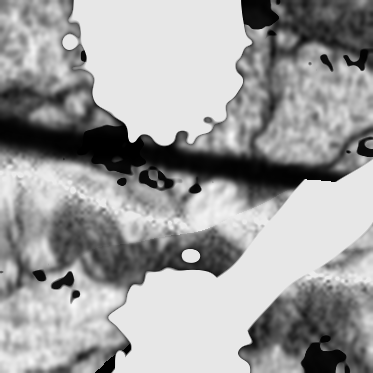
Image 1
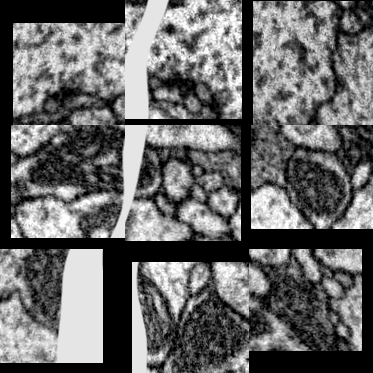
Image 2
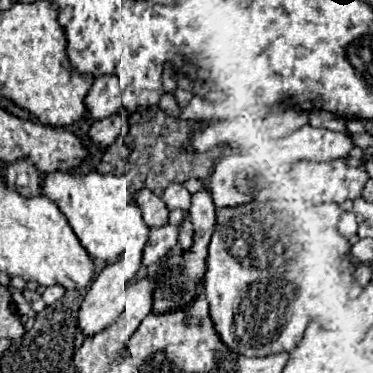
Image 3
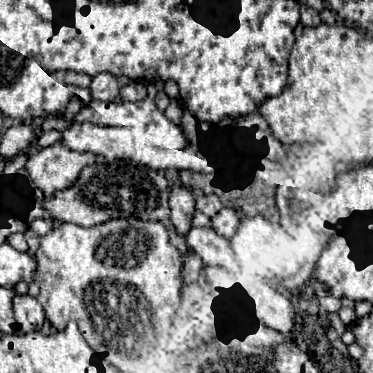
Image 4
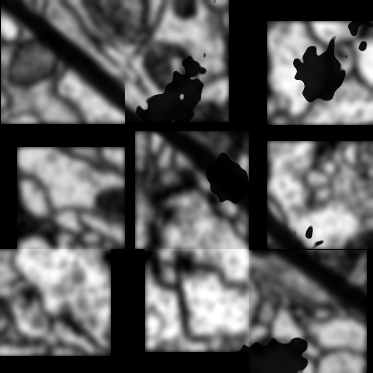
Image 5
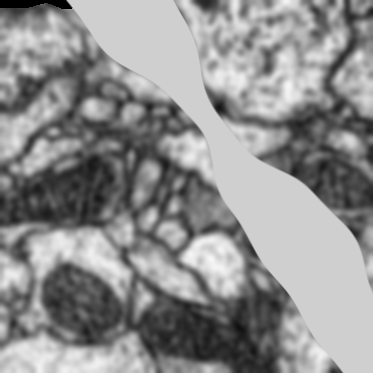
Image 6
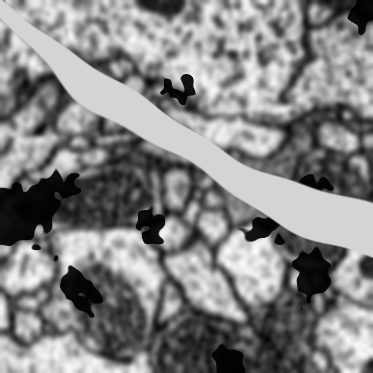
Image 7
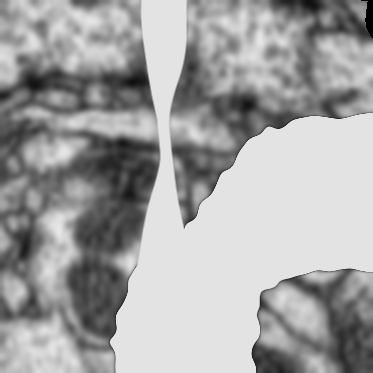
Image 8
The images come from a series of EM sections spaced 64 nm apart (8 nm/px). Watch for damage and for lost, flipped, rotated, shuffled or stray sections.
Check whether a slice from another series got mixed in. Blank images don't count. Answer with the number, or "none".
5

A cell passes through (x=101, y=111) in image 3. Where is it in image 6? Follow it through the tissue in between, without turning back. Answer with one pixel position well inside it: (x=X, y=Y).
(x=351, y=143)

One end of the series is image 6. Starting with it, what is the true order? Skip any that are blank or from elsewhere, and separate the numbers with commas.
6, 7, 1, 2, 4, 8, 3

